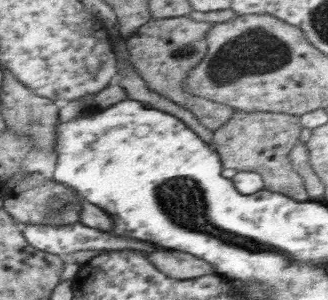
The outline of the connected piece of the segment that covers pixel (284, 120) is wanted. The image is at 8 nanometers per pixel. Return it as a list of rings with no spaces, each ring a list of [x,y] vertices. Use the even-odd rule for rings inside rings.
[[[237,110],[220,129],[213,130],[213,148],[221,154],[222,167],[260,174],[263,188],[274,193],[286,193],[296,201],[306,201],[306,190],[301,176],[289,160],[289,152],[298,141],[301,125],[299,116],[279,111],[255,110],[254,113]]]

